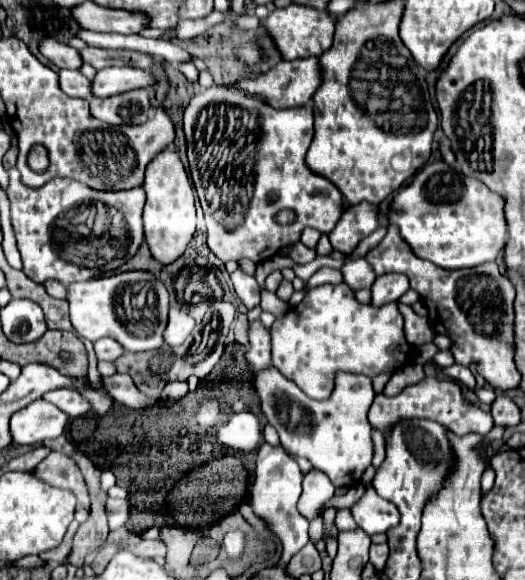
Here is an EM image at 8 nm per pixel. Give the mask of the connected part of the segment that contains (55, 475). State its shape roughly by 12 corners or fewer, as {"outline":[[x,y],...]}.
{"outline":[[50,452],[32,474],[74,492],[78,522],[88,518],[90,498],[76,462]]}

